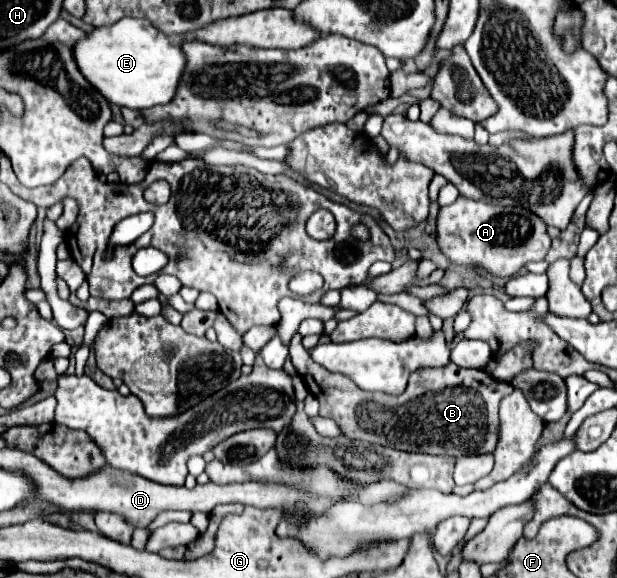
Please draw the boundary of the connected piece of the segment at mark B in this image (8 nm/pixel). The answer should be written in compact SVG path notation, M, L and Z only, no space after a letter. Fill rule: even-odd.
M294 334L290 340L290 358L308 386L308 392L320 400L320 416L332 418L342 432L352 440L364 440L368 444L384 444L388 448L404 450L404 452L420 452L430 456L478 456L478 454L492 454L496 450L496 440L500 436L500 420L498 420L498 406L500 400L512 394L512 386L492 378L486 370L466 370L458 368L456 364L448 364L444 368L418 368L410 374L408 388L400 396L388 396L382 392L364 392L356 388L356 384L344 376L334 374L320 368L312 358L310 352L302 346L302 336Z

